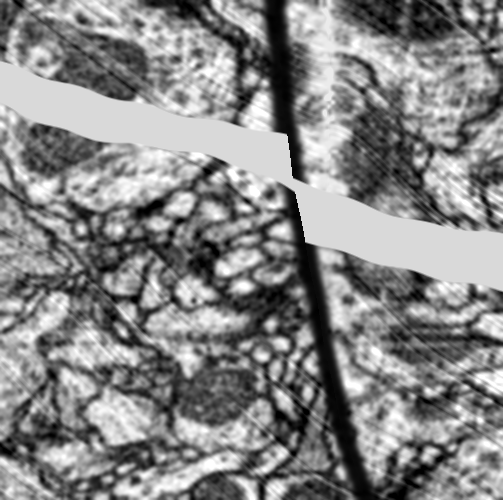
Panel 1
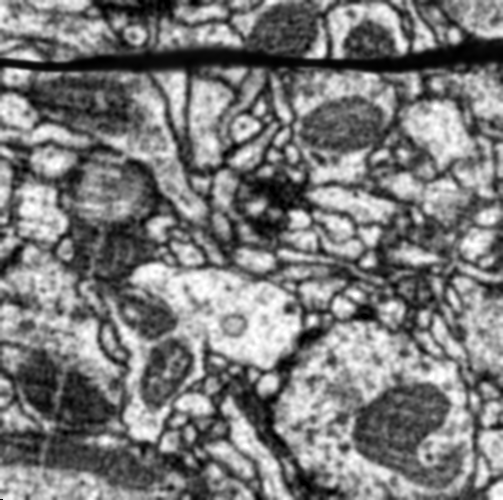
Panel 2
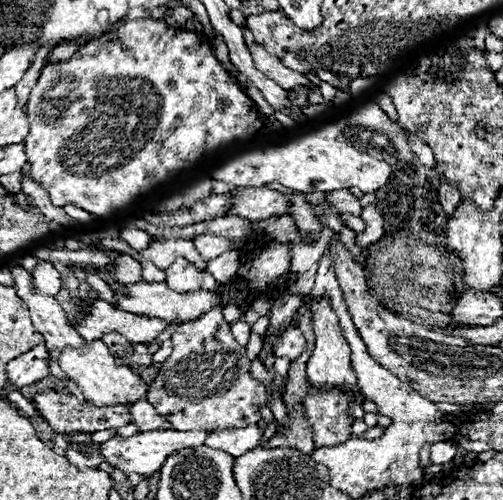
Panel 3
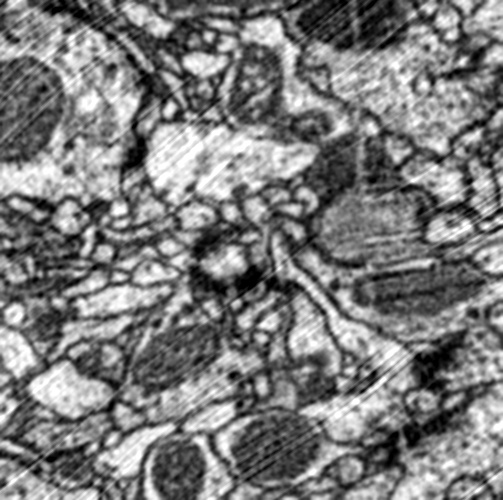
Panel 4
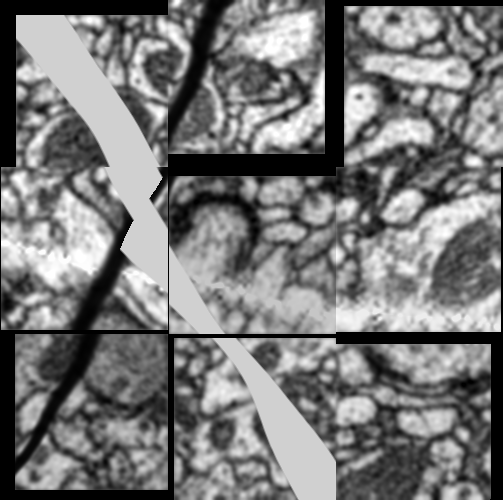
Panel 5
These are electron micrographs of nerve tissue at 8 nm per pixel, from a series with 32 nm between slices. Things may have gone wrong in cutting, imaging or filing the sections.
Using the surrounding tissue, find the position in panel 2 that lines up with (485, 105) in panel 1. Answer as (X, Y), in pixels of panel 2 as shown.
(1, 285)

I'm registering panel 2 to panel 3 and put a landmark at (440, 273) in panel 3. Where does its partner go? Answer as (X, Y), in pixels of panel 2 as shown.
(80, 199)

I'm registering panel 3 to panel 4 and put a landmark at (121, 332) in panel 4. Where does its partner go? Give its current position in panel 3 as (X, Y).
(156, 337)

